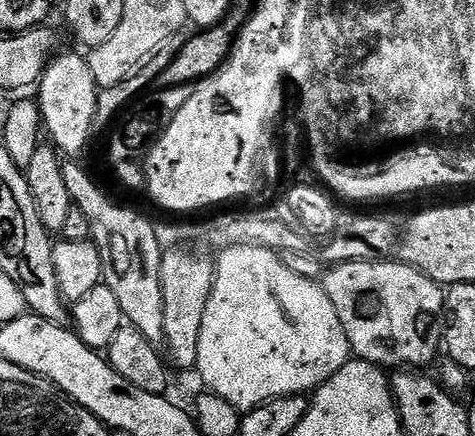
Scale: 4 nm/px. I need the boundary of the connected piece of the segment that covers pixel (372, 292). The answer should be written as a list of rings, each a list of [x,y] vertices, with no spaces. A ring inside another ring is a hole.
[[[400,260],[338,262],[324,271],[319,284],[335,304],[350,351],[360,361],[382,368],[425,368],[436,356],[443,342],[439,319],[446,291],[414,266]]]

